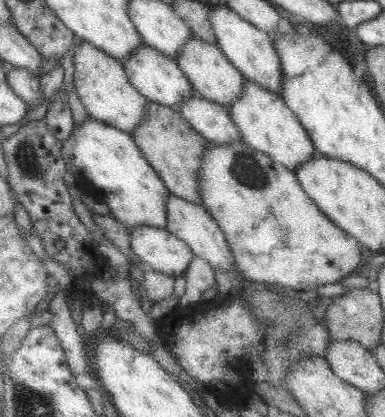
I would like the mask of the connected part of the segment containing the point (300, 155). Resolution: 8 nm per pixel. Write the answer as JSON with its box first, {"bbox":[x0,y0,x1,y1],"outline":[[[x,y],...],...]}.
{"bbox":[227,78,317,172],"outline":[[[245,78],[241,95],[231,105],[227,105],[227,110],[230,111],[231,119],[238,127],[245,144],[267,154],[287,169],[295,172],[299,165],[315,157],[317,149],[295,113],[289,109],[281,95],[261,87],[259,83],[253,83]]]}

